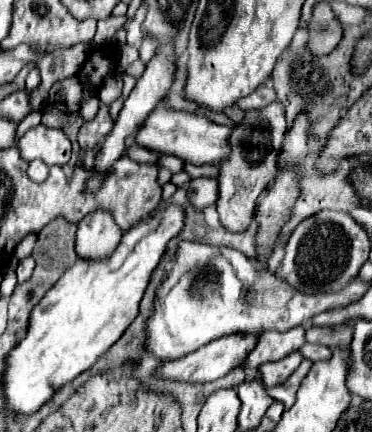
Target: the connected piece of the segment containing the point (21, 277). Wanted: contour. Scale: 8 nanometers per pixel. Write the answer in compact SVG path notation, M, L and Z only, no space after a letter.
M28 256L24 260L20 260L18 268L16 268L16 274L18 274L18 282L24 282L32 276L32 270L34 270L34 258Z

